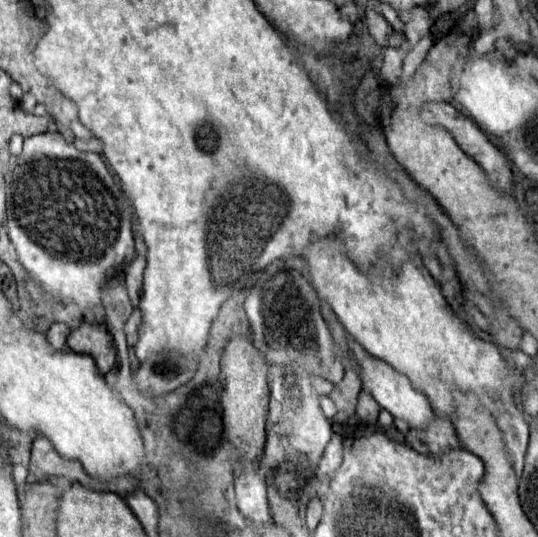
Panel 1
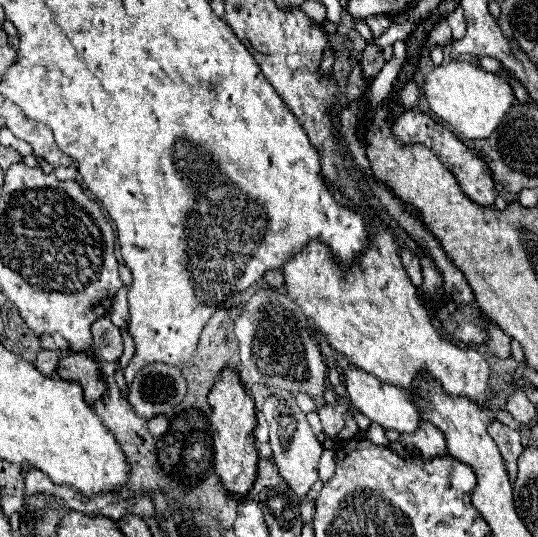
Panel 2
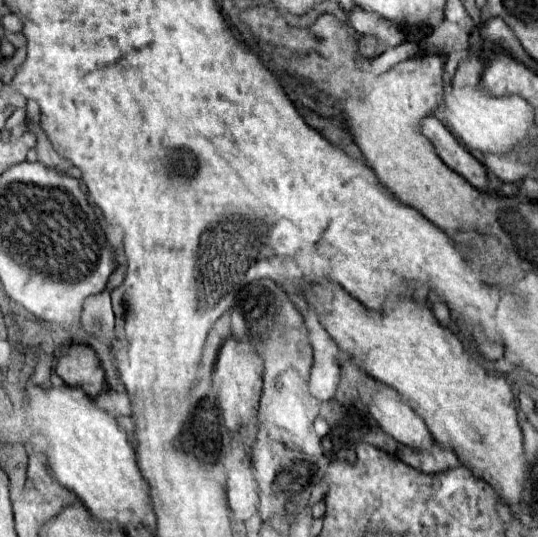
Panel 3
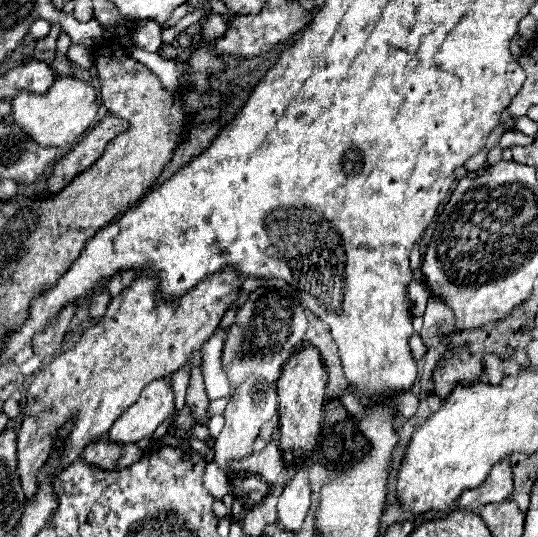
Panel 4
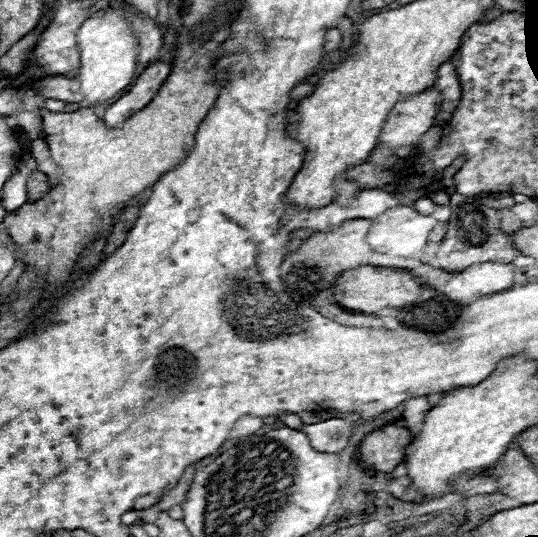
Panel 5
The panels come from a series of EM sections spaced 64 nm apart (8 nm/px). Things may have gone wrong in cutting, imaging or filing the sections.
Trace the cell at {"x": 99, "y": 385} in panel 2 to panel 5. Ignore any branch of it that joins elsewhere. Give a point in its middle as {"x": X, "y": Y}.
{"x": 382, "y": 450}

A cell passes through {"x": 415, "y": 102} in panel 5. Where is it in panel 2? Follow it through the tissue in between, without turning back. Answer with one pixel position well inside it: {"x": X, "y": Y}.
{"x": 383, "y": 404}

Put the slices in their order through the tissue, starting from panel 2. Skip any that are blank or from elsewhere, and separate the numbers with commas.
2, 1, 4, 3, 5

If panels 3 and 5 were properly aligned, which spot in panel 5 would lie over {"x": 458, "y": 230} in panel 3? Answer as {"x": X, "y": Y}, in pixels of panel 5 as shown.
{"x": 215, "y": 83}

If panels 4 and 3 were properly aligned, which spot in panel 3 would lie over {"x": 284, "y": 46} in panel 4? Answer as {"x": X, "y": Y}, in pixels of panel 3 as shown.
{"x": 253, "y": 46}

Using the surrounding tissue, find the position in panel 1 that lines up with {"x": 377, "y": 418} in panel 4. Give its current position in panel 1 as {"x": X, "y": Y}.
{"x": 170, "y": 394}

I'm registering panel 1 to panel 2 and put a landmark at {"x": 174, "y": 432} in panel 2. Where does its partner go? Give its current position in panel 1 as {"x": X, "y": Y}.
{"x": 183, "y": 409}

